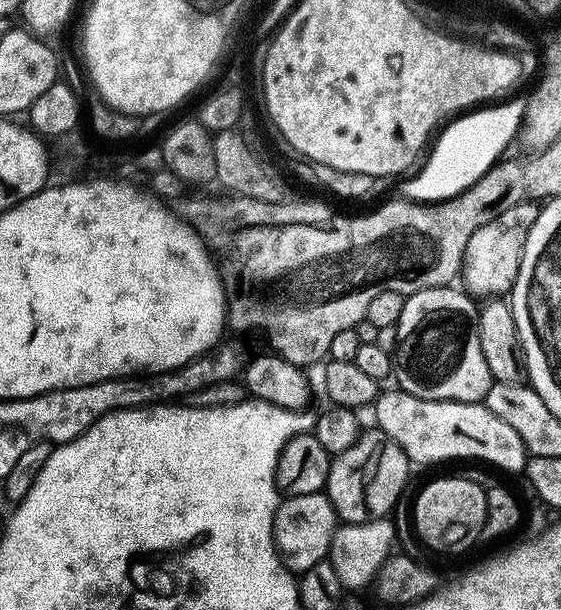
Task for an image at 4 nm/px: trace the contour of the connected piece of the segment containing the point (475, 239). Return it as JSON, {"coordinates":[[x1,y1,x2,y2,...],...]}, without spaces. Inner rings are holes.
{"coordinates":[[536,201,519,202,514,207,501,210,499,216,483,224,471,236,466,244,463,261,463,279,465,278,466,282,464,285,470,291,487,290,491,296,505,296,512,291,515,280,519,276,523,248,527,244,529,230,537,219,538,209]]}

